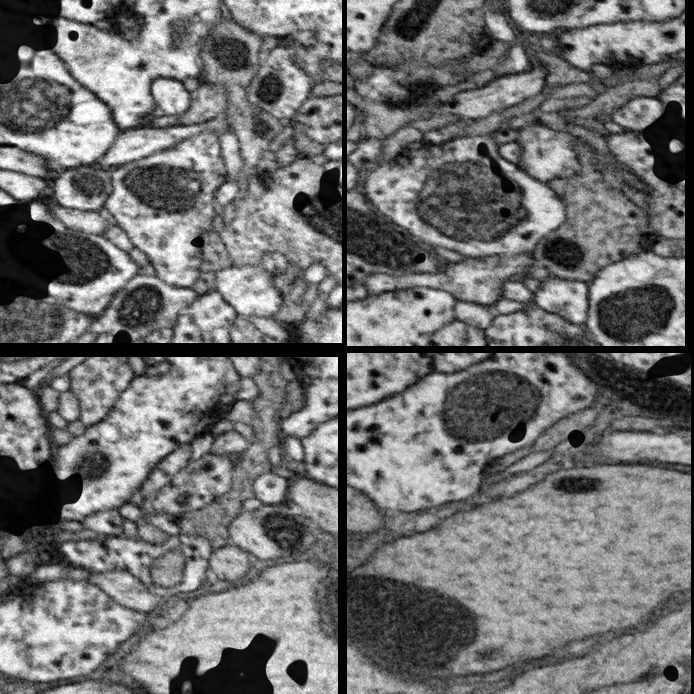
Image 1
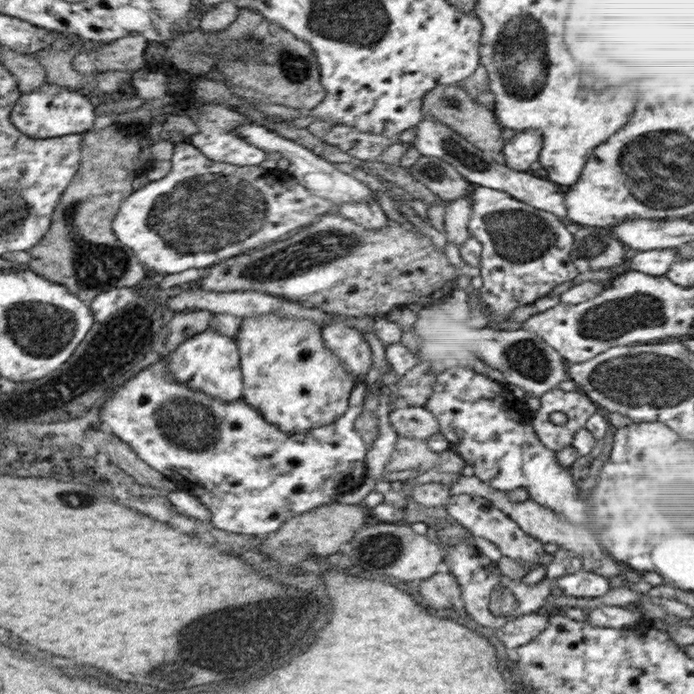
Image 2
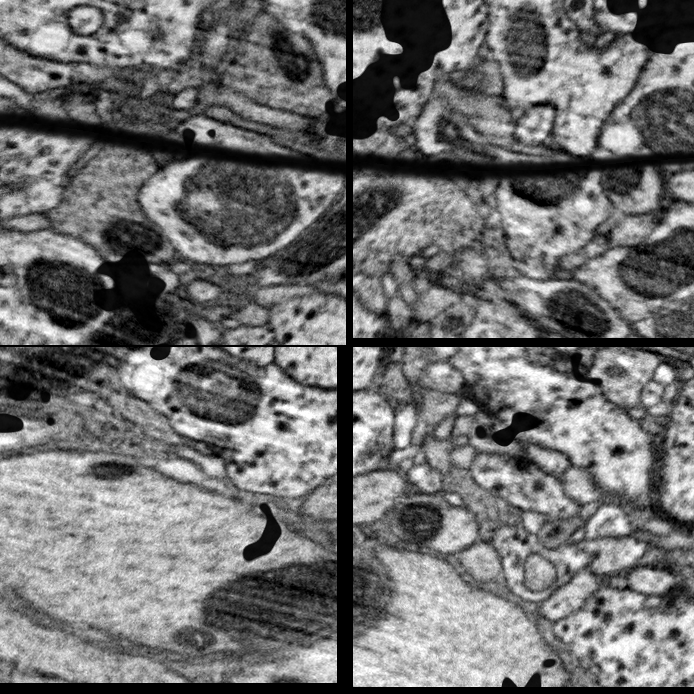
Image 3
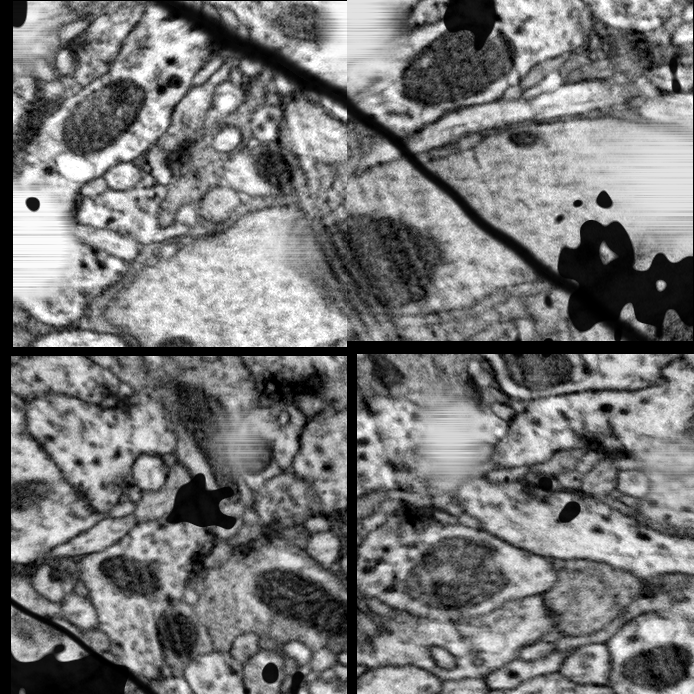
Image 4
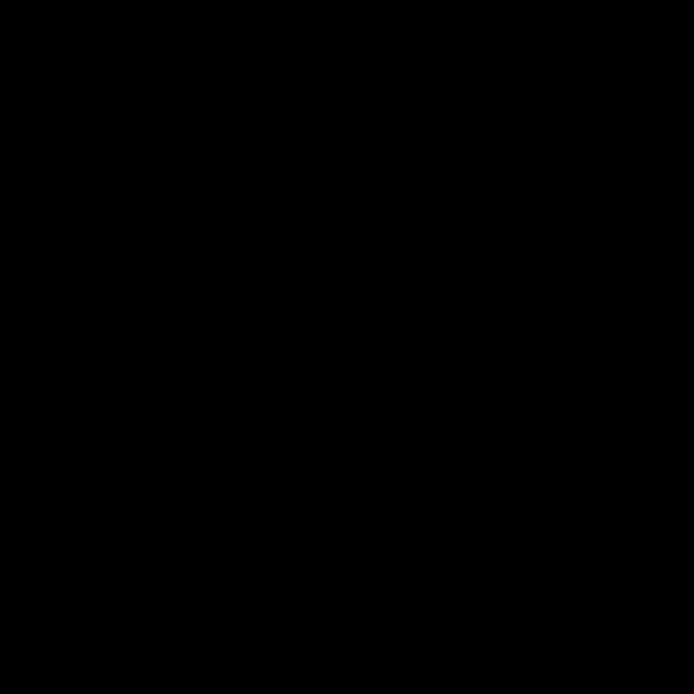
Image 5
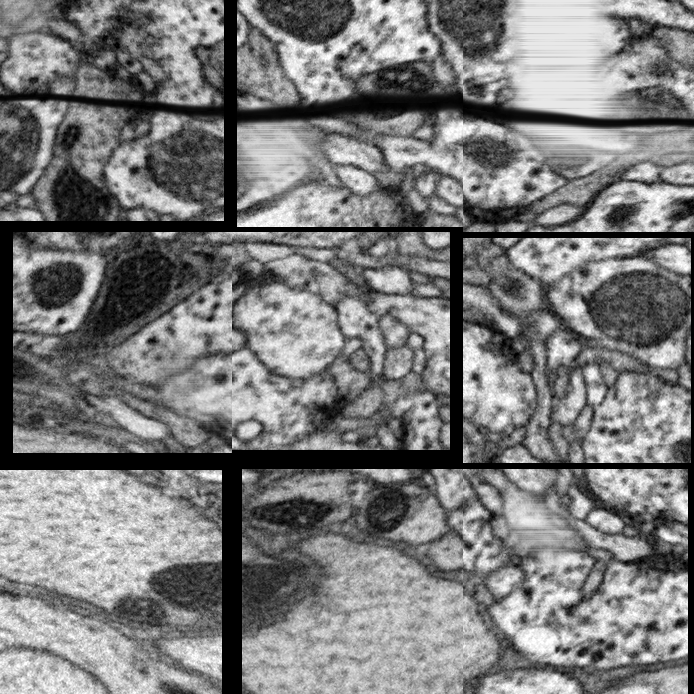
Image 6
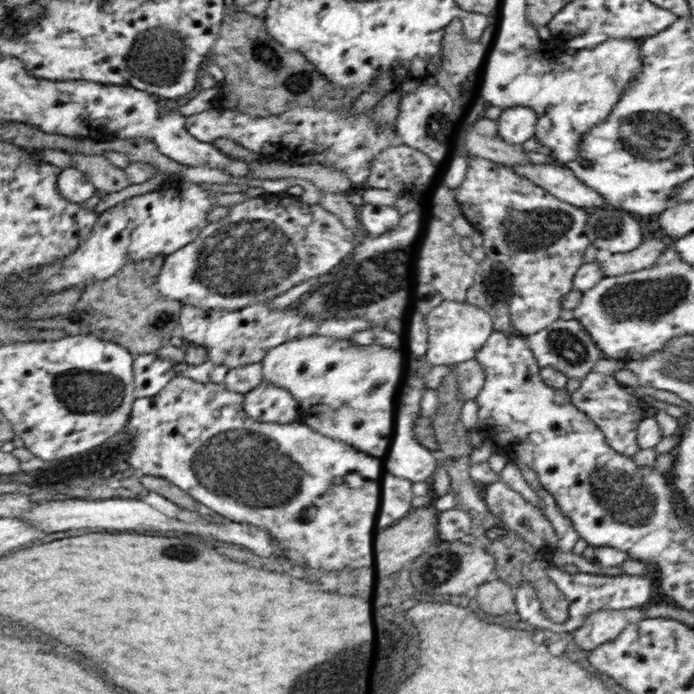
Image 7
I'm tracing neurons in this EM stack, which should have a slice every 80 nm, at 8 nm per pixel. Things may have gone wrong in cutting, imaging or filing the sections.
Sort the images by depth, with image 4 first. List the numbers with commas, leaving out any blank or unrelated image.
4, 7, 1, 3, 2, 6

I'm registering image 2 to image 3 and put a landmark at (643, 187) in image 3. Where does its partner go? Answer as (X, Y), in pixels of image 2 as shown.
(611, 259)

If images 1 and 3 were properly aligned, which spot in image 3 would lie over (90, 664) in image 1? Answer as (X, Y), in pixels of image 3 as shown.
(606, 679)

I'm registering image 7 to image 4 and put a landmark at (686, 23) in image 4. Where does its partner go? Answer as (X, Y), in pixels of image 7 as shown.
(13, 453)

